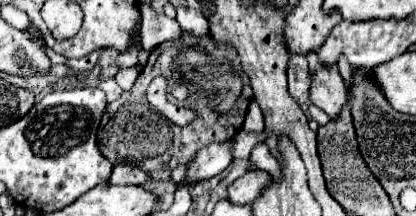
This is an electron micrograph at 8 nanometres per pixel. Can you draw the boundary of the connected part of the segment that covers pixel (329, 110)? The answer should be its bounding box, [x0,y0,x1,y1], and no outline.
[307,52,347,120]

